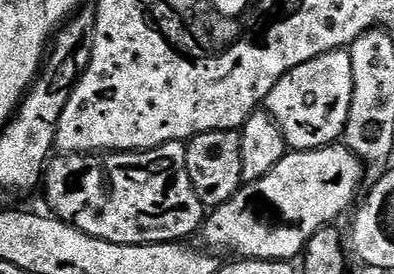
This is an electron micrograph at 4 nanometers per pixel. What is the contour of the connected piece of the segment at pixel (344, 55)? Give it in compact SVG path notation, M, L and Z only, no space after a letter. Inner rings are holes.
M349 50L329 51L312 61L304 61L304 65L296 65L268 93L264 107L276 121L280 133L284 137L287 148L292 151L311 151L317 147L329 147L337 144L346 134L348 109L352 105L352 61Z

